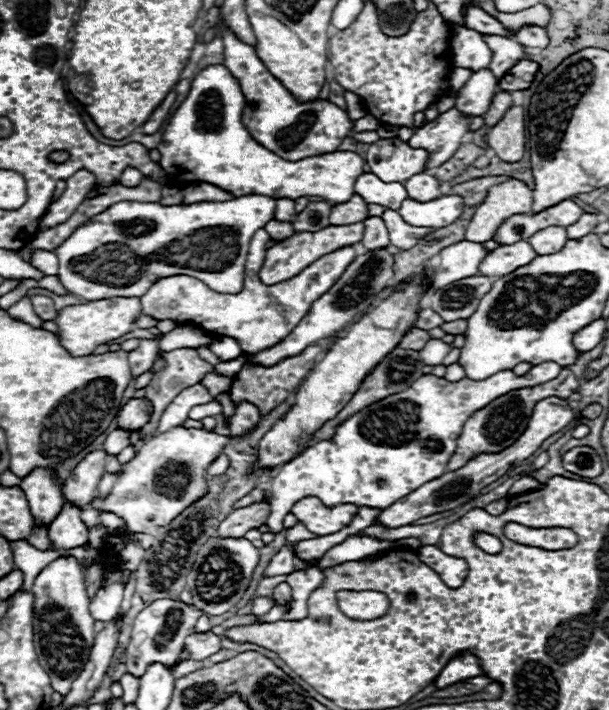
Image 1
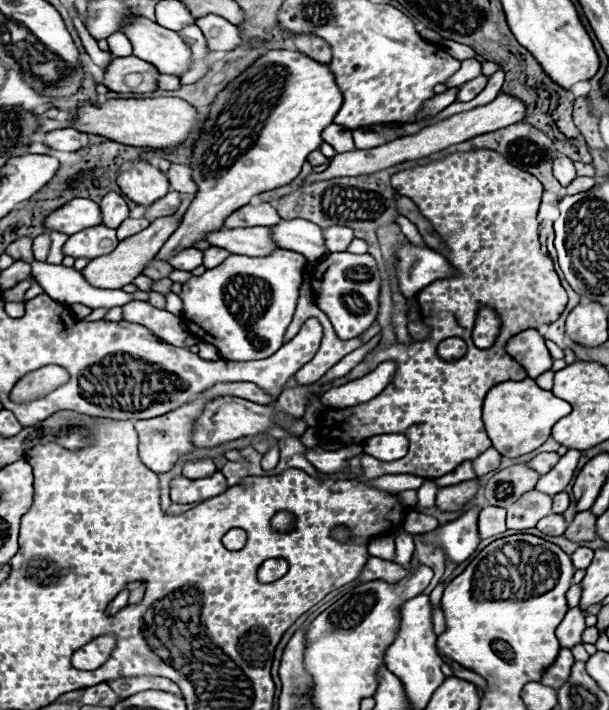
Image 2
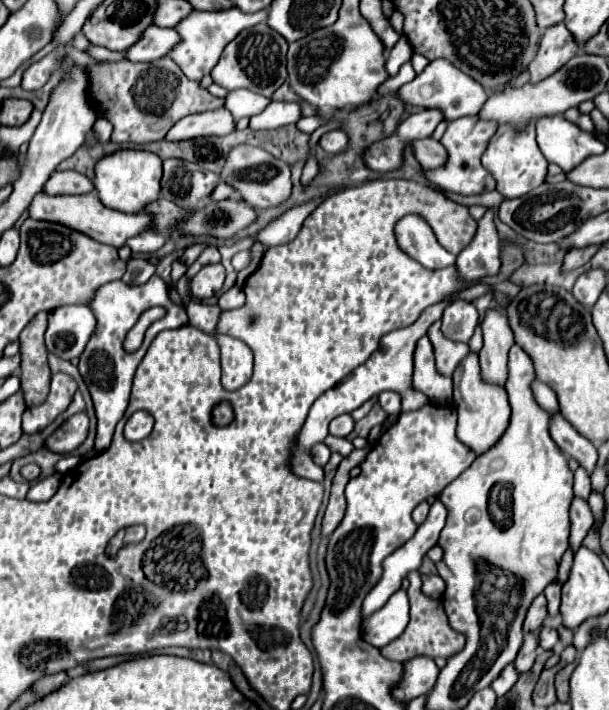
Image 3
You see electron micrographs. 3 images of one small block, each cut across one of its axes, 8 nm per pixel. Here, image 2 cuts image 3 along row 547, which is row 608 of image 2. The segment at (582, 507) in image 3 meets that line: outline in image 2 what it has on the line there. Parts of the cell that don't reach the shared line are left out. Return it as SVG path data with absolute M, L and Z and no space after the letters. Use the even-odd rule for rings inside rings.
M578 606L570 608L568 614L564 616L562 624L556 628L556 636L560 640L560 646L562 648L572 648L572 646L580 644L584 628L586 628L586 622L584 622L582 610Z

